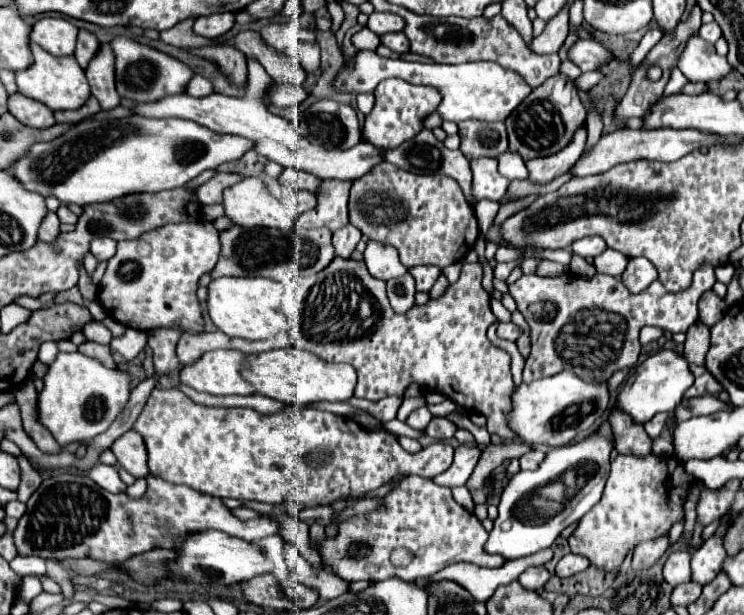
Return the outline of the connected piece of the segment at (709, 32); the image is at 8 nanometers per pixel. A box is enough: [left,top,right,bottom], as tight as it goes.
[699,22,721,44]

